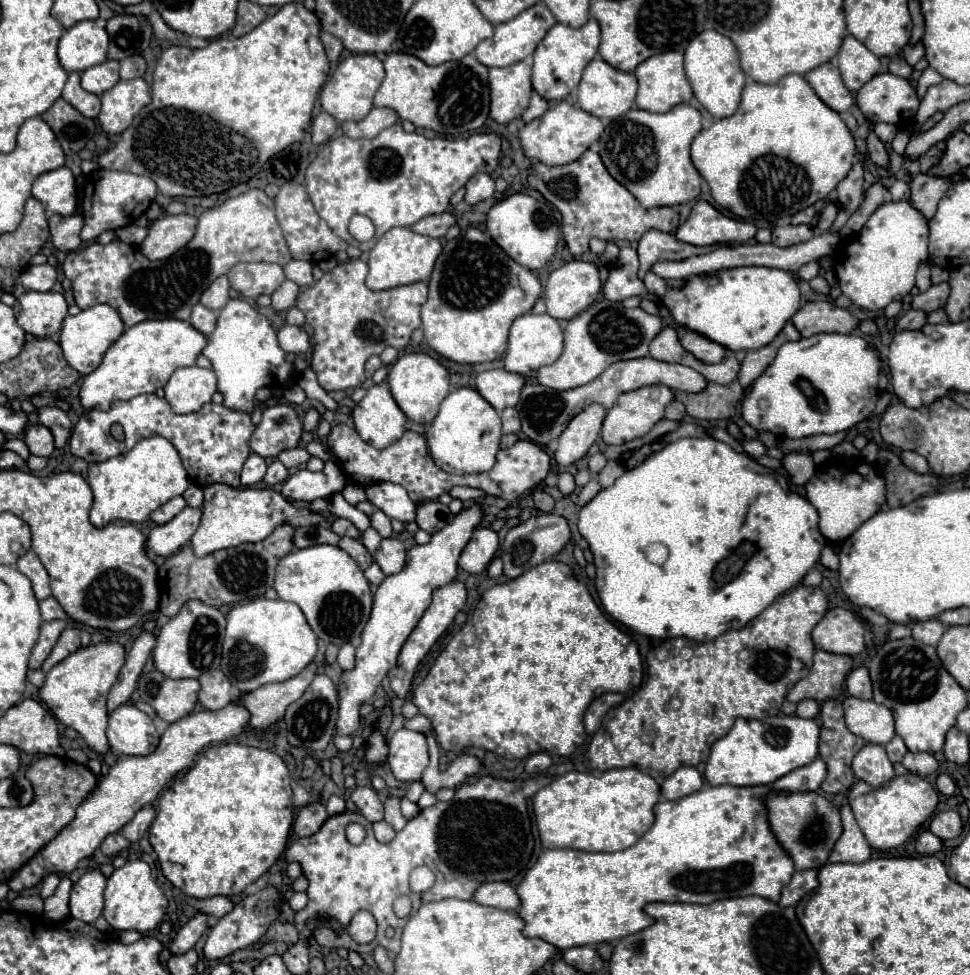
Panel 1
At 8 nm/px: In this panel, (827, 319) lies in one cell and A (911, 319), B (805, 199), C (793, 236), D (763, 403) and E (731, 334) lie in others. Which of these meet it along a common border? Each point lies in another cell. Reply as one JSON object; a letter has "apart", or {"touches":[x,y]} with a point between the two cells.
{"A":"apart","B":"apart","C":"apart","D":{"touches":[828,332]},"E":{"touches":[796,311]}}

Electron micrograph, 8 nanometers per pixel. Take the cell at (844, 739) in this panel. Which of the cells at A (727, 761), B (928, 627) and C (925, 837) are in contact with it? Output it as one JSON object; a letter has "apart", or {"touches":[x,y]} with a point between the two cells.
{"A":{"touches":[819,737]},"B":"apart","C":"apart"}

